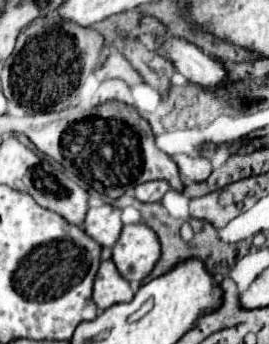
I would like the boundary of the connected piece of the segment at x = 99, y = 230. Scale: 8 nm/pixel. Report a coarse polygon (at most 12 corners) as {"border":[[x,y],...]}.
{"border":[[92,207],[84,231],[112,247],[122,229],[122,211]]}

